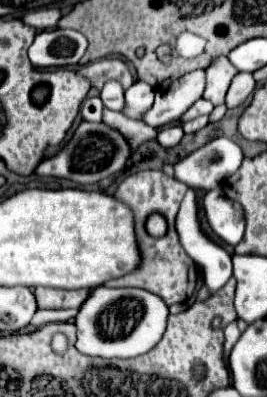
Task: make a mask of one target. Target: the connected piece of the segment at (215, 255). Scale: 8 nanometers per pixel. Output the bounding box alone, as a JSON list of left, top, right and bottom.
[175,189,232,293]

